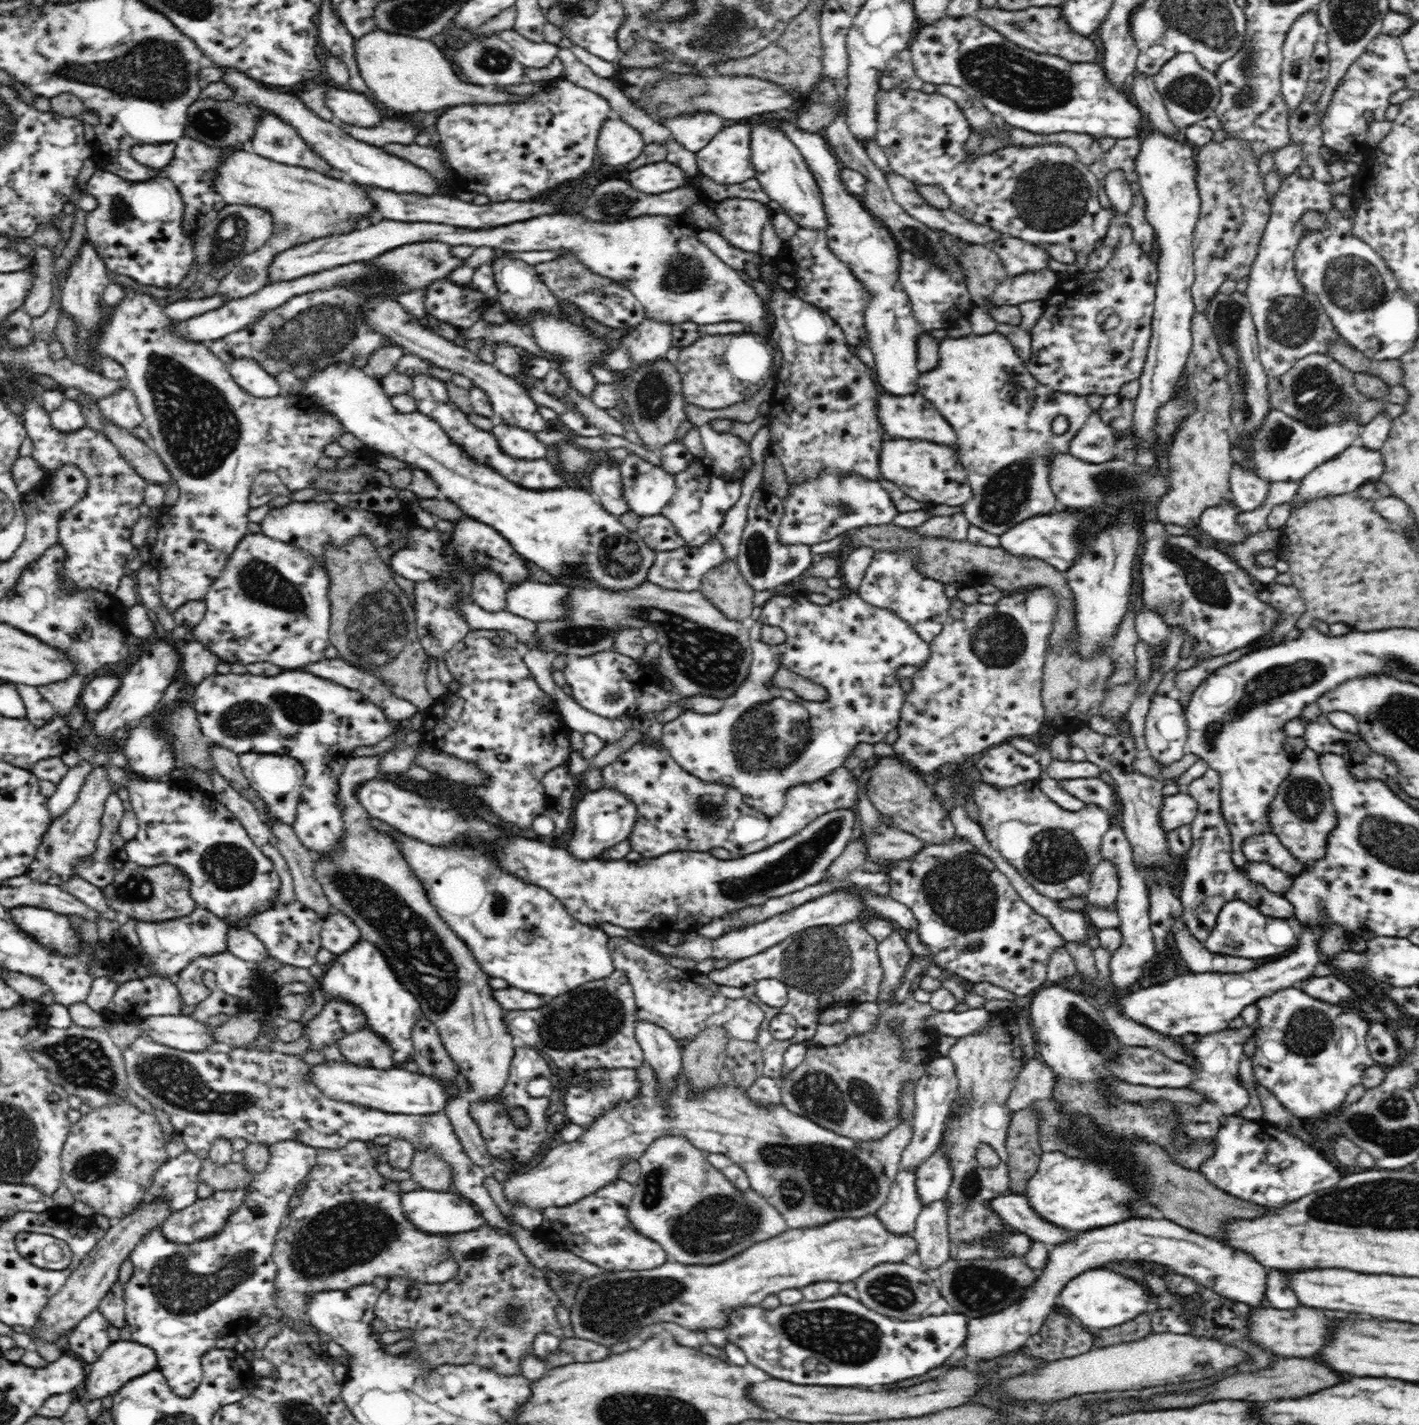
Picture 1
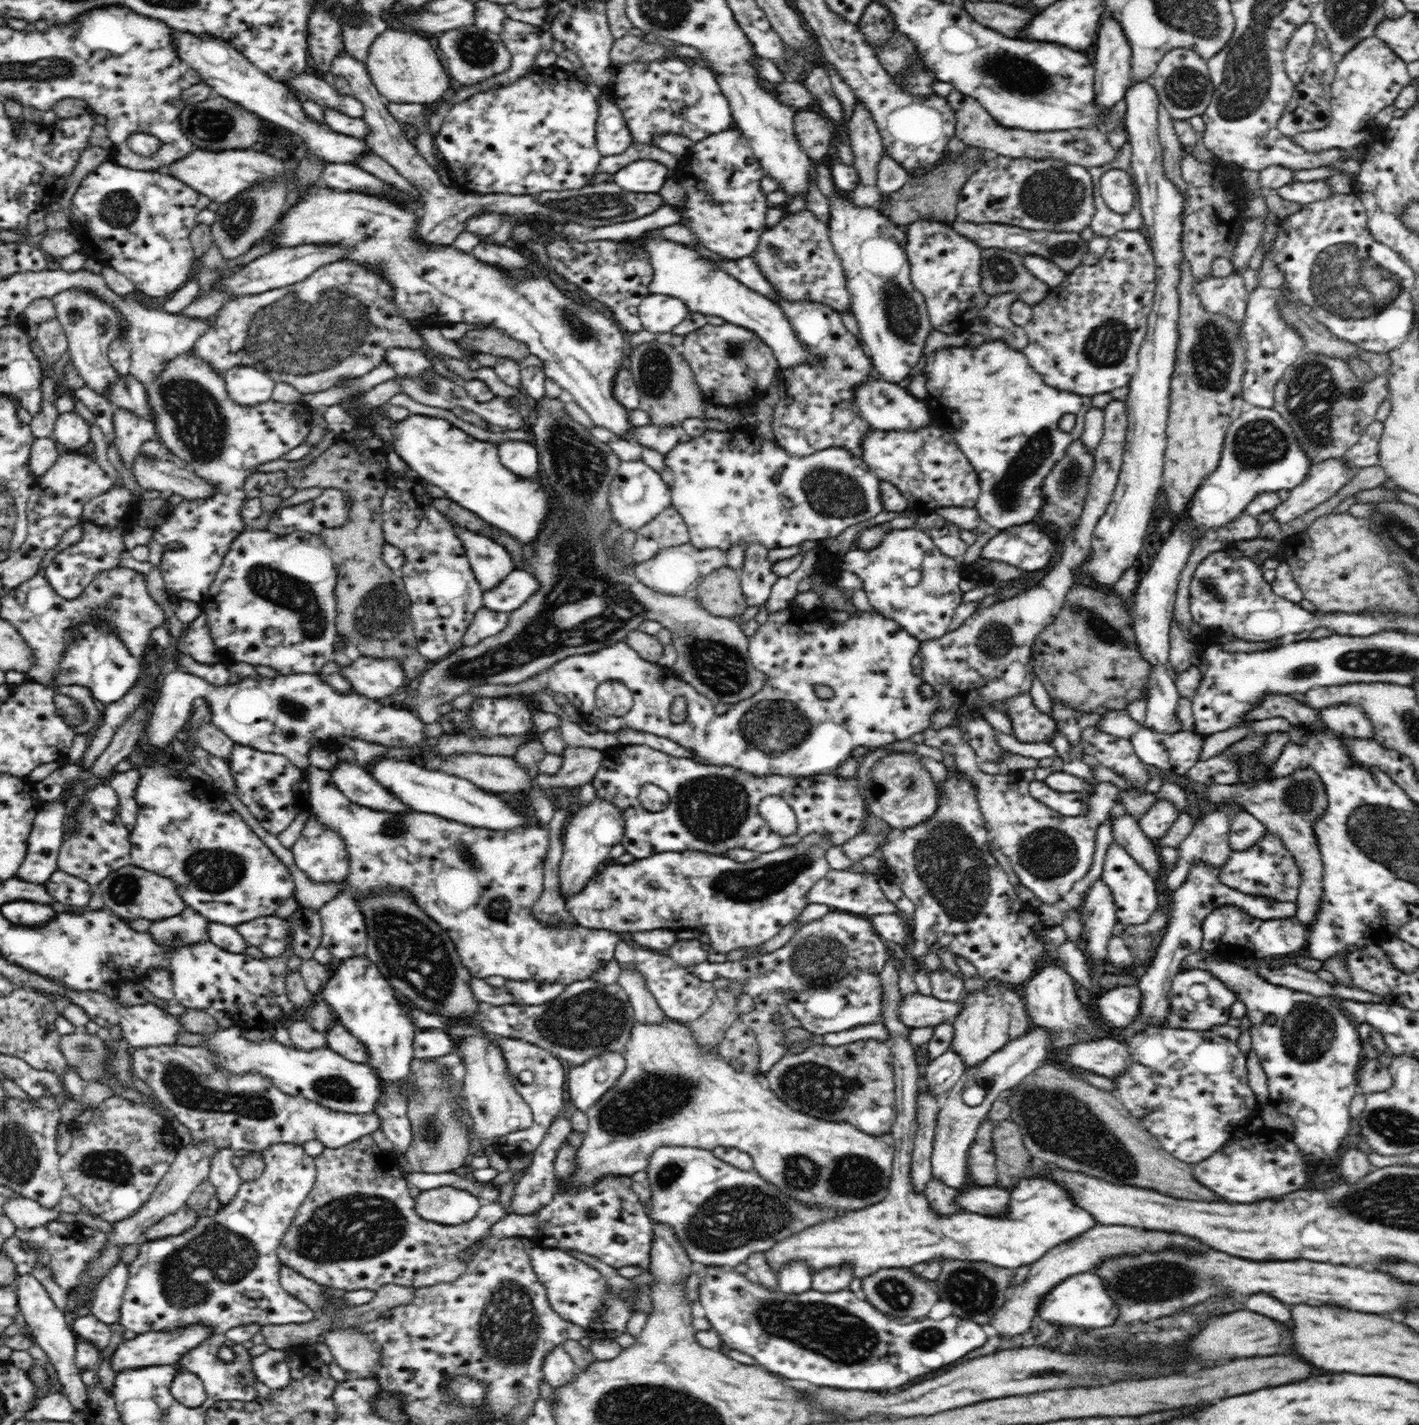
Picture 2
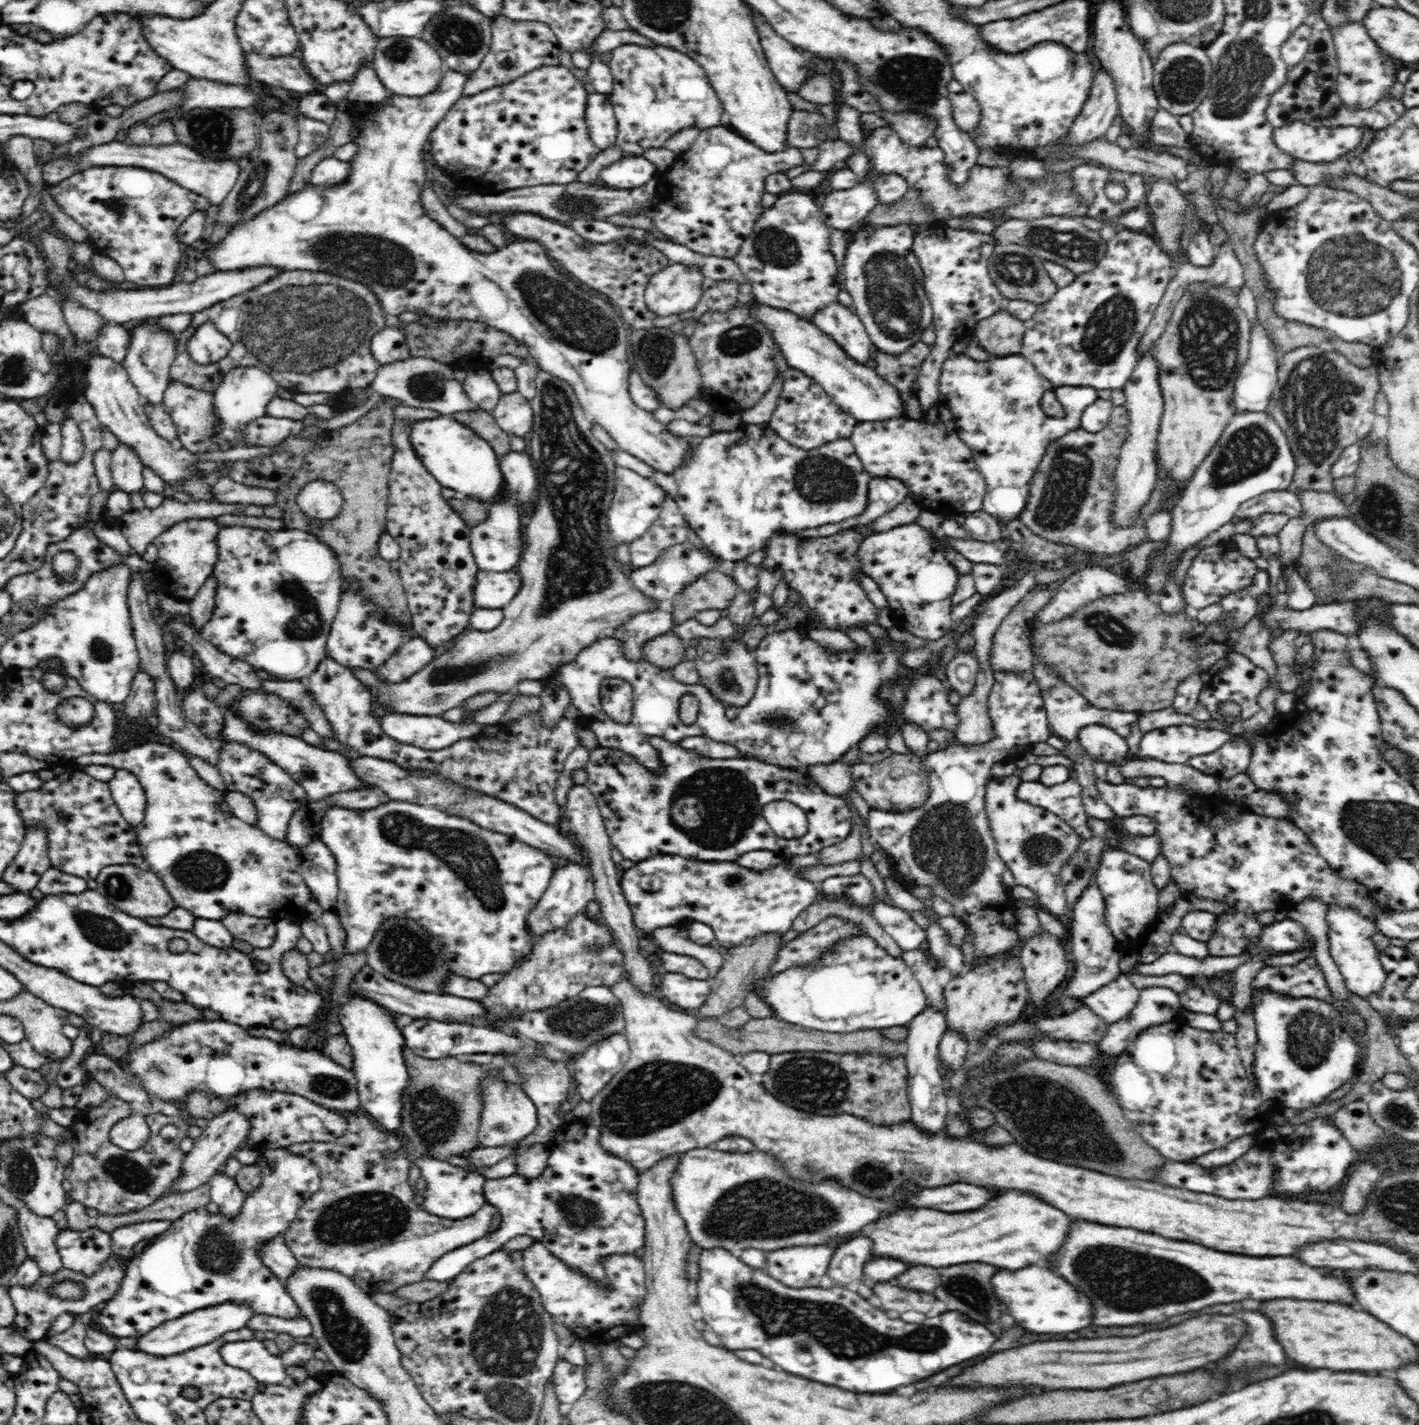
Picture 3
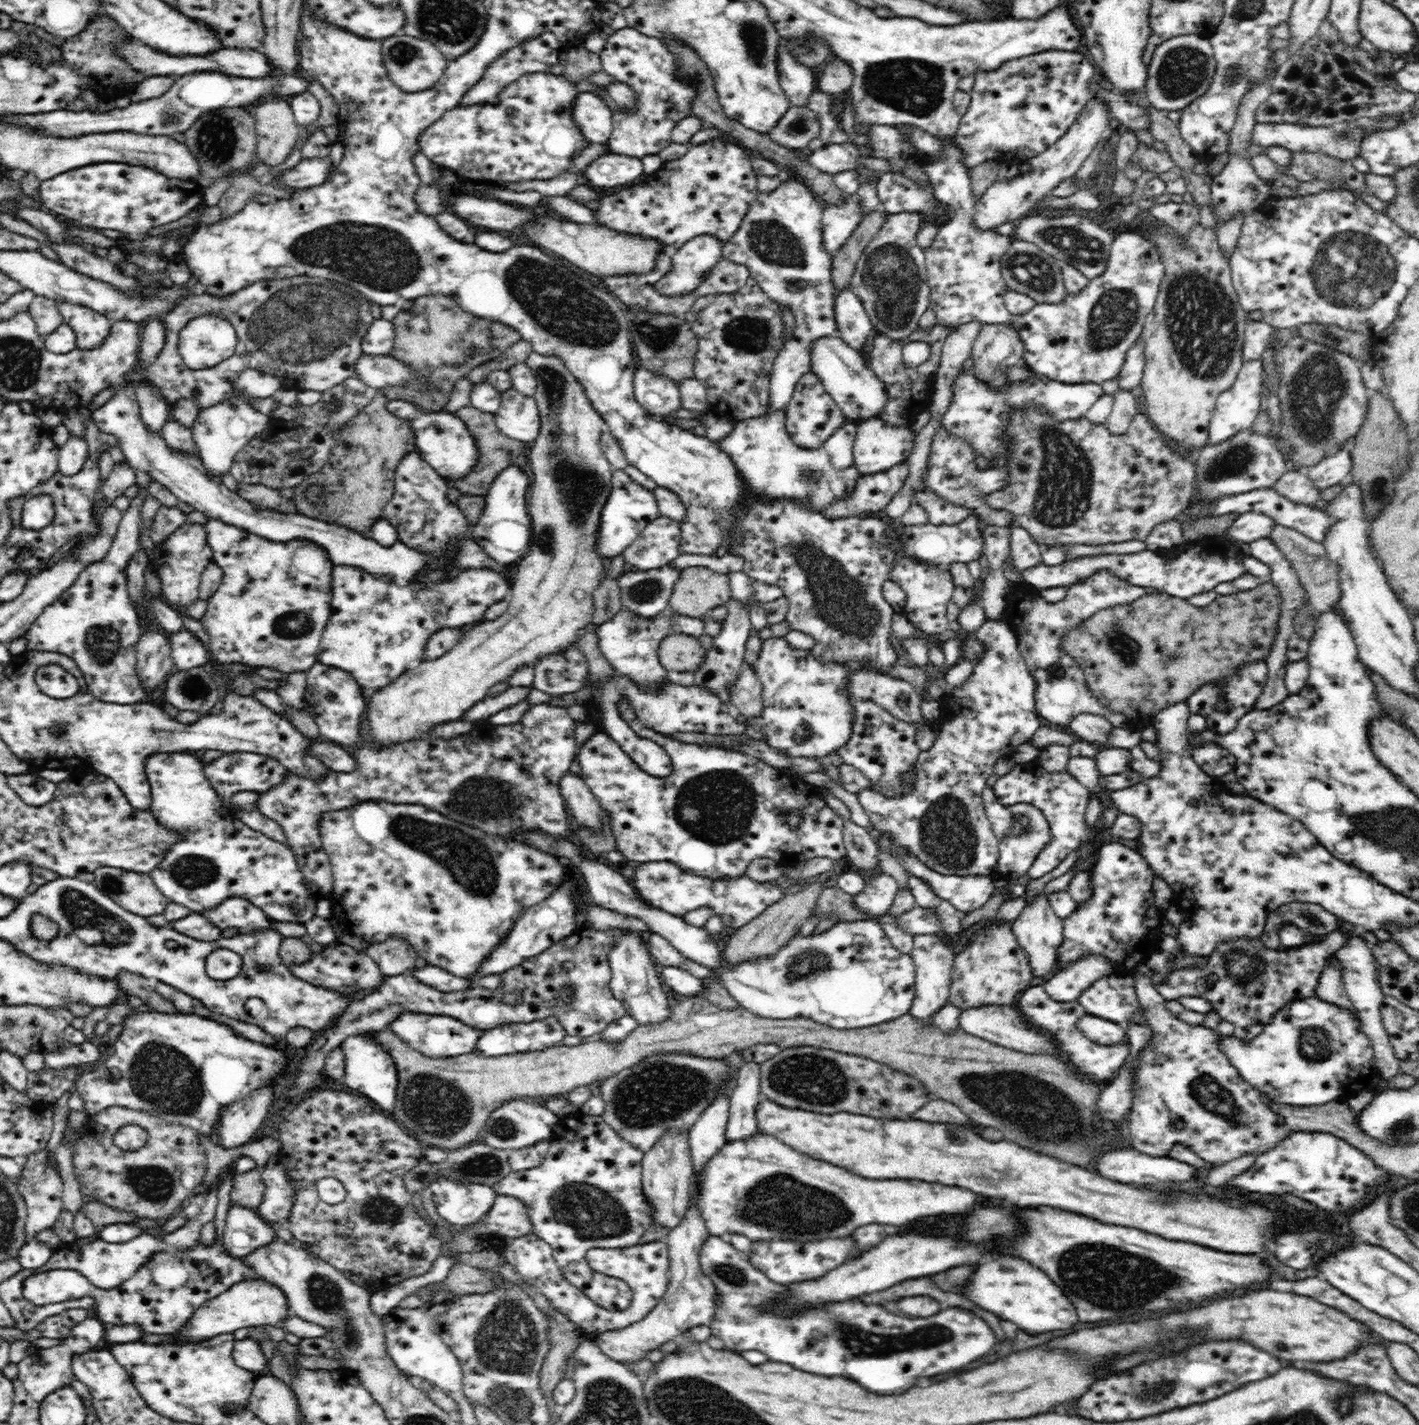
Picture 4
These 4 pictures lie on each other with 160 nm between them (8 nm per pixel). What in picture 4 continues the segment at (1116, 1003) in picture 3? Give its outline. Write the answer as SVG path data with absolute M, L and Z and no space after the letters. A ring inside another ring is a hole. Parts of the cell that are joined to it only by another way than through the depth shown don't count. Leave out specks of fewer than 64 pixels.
M1132 974L1101 978L1078 1001L1088 1014L1124 1024L1141 1007Z

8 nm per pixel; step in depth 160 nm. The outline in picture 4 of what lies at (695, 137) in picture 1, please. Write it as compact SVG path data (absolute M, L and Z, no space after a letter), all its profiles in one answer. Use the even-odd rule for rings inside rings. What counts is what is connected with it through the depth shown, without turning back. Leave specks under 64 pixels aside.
M629 27L616 31L616 34L608 40L608 46L599 55L602 62L601 70L613 76L614 80L628 85L637 99L630 111L620 107L614 110L613 131L608 142L610 152L640 159L649 154L657 154L660 149L671 143L674 126L682 119L692 116L692 103L698 98L695 86L675 75L676 69L679 69L681 64L677 56L660 39L650 38Z

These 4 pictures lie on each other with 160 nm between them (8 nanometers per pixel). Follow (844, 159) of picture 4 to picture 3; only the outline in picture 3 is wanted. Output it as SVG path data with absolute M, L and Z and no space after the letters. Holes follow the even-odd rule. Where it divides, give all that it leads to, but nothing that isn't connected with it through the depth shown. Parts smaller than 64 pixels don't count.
M720 125L707 128L700 131L694 144L685 153L678 155L668 170L657 172L654 176L657 191L643 213L644 216L652 218L656 228L674 243L706 256L732 259L742 250L742 244L751 235L756 221L765 211L762 207L765 178L770 174L784 173L800 164L806 164L806 161L797 148L788 147L780 152L767 153L728 127Z

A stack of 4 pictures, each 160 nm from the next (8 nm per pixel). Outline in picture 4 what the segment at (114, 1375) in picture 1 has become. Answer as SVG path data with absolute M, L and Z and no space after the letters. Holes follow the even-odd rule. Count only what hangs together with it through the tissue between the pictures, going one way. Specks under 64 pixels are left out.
M242 1281L233 1284L226 1292L205 1302L188 1318L184 1326L172 1332L170 1338L162 1342L182 1345L184 1343L199 1343L221 1334L232 1334L239 1328L260 1329L263 1324L278 1327L280 1320L292 1314L286 1304L287 1296L275 1284L268 1281Z

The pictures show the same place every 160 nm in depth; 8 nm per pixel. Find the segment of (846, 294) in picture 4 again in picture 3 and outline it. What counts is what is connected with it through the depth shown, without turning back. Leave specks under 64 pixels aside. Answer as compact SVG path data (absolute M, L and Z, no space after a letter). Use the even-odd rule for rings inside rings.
M836 301L822 306L805 320L834 339L856 363L866 365L873 344L854 310L850 311Z

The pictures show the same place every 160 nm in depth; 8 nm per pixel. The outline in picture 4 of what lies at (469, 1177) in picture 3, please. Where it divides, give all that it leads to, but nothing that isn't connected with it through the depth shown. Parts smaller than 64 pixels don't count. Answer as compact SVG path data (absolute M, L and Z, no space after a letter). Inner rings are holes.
M449 1176L434 1178L428 1187L433 1192L436 1211L452 1225L468 1226L478 1222L497 1197L490 1185L460 1182Z

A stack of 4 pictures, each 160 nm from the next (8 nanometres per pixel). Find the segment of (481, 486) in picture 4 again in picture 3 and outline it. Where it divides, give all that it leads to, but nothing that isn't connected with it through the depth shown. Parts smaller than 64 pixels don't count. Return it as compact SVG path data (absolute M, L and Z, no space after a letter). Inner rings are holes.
M474 410L453 413L452 418L470 427L478 436L485 438L501 460L510 451L510 435L504 432L489 411Z

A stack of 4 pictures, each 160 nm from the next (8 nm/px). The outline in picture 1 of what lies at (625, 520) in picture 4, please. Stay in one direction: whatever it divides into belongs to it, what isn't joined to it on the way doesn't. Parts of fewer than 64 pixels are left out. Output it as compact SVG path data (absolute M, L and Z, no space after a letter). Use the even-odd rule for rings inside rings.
M630 455L622 462L624 498L640 518L661 515L676 493L676 478L662 467Z

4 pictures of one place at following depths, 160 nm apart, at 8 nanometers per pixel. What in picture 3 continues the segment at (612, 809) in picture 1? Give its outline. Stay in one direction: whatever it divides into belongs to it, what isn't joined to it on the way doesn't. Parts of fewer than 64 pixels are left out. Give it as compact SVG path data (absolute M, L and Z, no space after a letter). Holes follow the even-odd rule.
M578 844L578 851L580 851L580 860L568 860L565 865L556 868L548 888L529 912L528 927L530 927L530 931L536 940L546 932L564 927L574 914L582 913L582 908L590 900L595 900L594 880L587 858L587 850Z

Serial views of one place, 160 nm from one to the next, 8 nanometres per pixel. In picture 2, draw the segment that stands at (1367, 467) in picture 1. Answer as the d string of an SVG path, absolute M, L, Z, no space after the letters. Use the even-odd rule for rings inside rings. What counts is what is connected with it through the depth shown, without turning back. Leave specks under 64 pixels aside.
M1346 456L1330 458L1325 462L1312 465L1301 484L1296 489L1290 491L1288 498L1282 501L1281 505L1274 510L1273 520L1280 522L1280 525L1286 524L1316 509L1320 504L1326 502L1326 500L1330 500L1343 486L1350 484L1358 470L1360 470L1358 466L1352 466L1346 461Z

